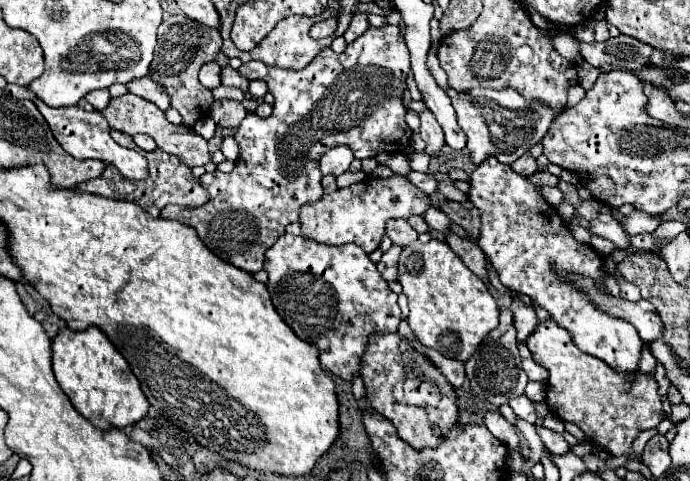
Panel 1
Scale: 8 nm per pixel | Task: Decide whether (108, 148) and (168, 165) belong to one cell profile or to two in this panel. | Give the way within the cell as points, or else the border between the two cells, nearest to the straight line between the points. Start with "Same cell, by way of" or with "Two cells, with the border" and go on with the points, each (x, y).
Two cells, with the border (143, 179), (148, 175), (148, 162), (146, 158), (139, 151), (119, 146), (119, 143), (113, 140), (111, 136), (112, 130)

